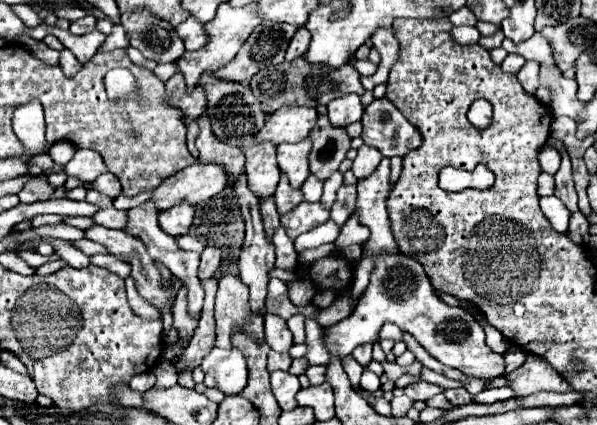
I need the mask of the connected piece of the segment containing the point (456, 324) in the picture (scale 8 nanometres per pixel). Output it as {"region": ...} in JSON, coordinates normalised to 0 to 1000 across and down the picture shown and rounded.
{"region":[[[672,593],[658,602],[638,598],[631,607],[621,640],[621,664],[601,701],[598,725],[585,748],[544,776],[544,809],[554,828],[554,791],[561,791],[561,800],[568,800],[568,838],[581,838],[598,814],[635,805],[635,776],[645,758],[658,758],[672,776],[682,776],[725,842],[755,866],[769,866],[782,885],[812,894],[846,880],[846,847],[812,809],[809,767],[789,744],[782,725],[745,715],[722,678],[709,626],[685,602],[675,602]]]}

